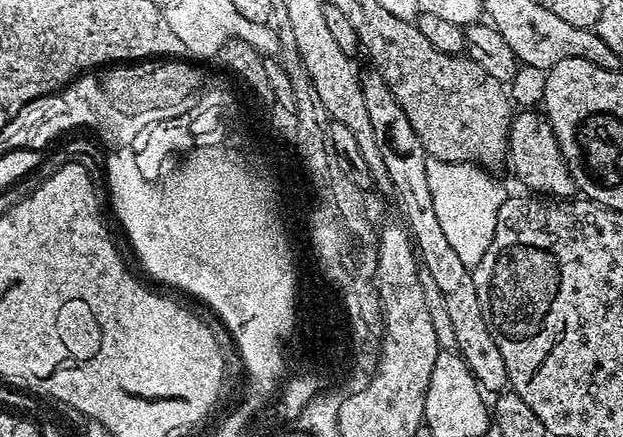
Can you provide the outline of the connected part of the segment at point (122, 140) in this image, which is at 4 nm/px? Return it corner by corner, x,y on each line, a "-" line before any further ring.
93,74
80,75
61,91
59,100
53,100
49,116
36,133
34,147
41,148
55,136
73,128
89,128
97,131
111,148
126,146
139,134
138,127
142,115
129,115
128,111
124,111
121,105
107,94
104,83
95,77
97,76

